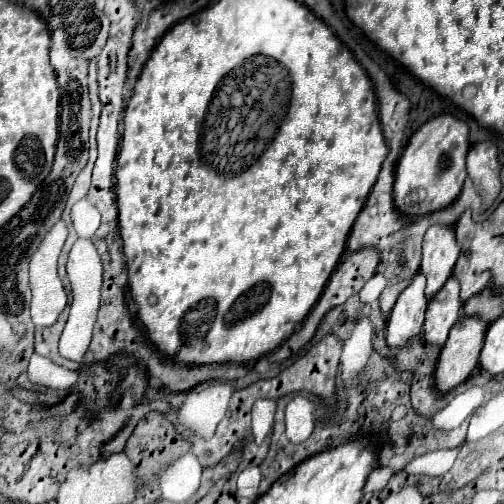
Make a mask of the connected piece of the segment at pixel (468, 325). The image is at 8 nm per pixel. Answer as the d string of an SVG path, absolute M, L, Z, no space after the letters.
M476 315L462 317L456 327L452 327L436 365L438 391L450 391L470 377L478 365L486 327L488 325Z

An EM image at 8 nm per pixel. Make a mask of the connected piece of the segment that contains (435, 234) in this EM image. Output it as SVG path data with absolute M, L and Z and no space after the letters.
M432 225L428 227L424 235L424 247L422 247L422 265L428 285L426 295L428 299L446 283L446 279L452 275L452 267L458 259L460 247L456 243L456 235L452 227L446 225Z

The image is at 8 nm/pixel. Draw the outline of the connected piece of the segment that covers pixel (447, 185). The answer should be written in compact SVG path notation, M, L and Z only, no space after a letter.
M448 113L428 119L408 141L394 181L394 203L404 215L424 215L448 207L460 193L466 179L468 125Z

